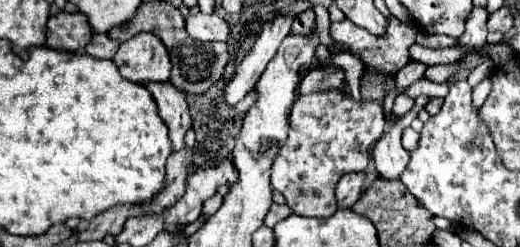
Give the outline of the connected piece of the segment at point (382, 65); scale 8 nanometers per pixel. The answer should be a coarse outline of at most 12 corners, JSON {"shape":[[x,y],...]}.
{"shape":[[350,20],[332,22],[338,52],[364,74],[396,74],[410,62],[416,26],[388,20],[382,38]]}

